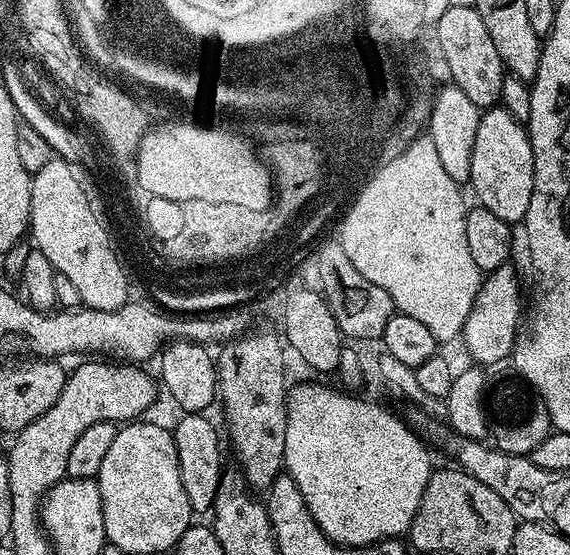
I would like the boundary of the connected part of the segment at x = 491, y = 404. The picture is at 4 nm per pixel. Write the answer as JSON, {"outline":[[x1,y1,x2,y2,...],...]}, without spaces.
{"outline":[[511,373,508,379,499,379,496,383,491,381,486,384,486,392,483,397,483,411,490,442,498,450,510,455,530,456,531,451,537,449,537,445,541,445,541,441,545,441,545,437,549,437,553,430,549,409,545,409,545,401,541,396,536,395,534,391,530,390,527,382,520,379,518,374,515,373]]}

